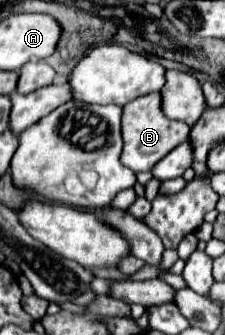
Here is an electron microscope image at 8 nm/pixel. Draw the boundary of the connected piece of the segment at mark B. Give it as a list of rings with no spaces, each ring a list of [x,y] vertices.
[[[149,93],[133,99],[123,107],[121,115],[121,137],[123,137],[123,153],[121,163],[129,169],[137,171],[151,171],[151,167],[163,159],[171,149],[175,149],[179,143],[187,141],[189,137],[189,125],[183,121],[171,121],[161,111],[161,95]]]

